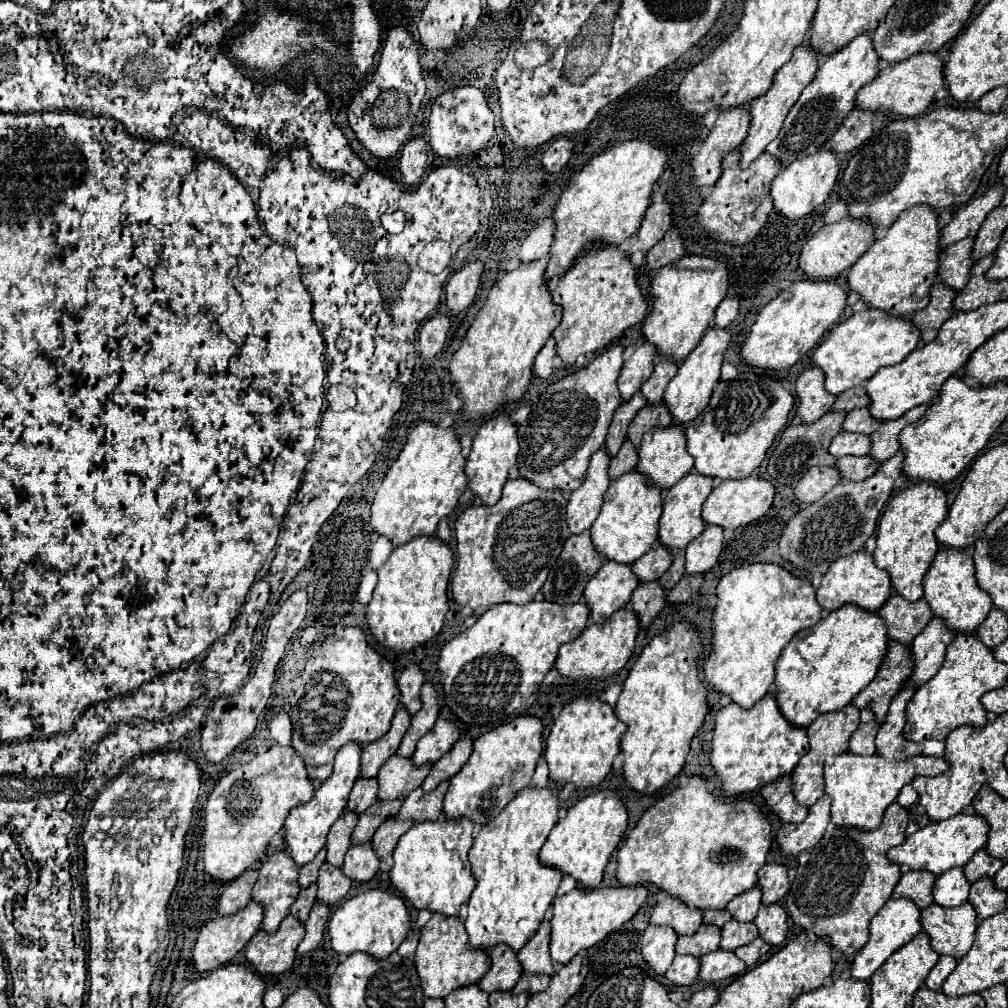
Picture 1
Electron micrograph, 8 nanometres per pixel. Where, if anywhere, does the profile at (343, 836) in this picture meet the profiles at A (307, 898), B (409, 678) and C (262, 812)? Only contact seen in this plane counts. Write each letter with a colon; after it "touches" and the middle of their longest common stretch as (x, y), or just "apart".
A: apart
B: apart
C: apart

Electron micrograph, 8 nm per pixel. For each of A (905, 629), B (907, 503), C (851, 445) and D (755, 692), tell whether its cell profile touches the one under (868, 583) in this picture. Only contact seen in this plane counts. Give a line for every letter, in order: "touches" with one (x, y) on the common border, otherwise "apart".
A: touches (884, 603)
B: touches (885, 570)
C: apart
D: touches (818, 601)

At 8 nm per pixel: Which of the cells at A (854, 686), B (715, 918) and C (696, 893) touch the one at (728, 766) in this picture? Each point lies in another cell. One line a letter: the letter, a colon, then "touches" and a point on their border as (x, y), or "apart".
A: touches (783, 715)
B: apart
C: touches (729, 797)

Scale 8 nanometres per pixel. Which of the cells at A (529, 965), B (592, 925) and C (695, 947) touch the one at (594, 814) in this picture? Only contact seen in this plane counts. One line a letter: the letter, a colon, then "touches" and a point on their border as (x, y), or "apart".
A: apart
B: touches (588, 887)
C: apart

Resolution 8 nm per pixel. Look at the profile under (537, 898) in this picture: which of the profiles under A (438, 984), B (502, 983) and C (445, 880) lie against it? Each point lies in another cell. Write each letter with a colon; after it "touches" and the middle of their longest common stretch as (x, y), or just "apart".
A: touches (468, 940)
B: touches (505, 943)
C: touches (471, 869)

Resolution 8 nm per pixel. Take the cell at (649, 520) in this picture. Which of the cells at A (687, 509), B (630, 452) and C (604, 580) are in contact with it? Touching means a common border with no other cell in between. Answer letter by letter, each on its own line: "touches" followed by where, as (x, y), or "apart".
A: touches (660, 514)
B: touches (623, 473)
C: touches (619, 561)

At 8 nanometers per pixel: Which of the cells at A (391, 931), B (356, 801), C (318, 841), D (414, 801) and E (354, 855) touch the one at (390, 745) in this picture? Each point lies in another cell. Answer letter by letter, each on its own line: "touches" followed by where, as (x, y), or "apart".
A: apart
B: touches (368, 777)
C: touches (360, 761)
D: apart
E: apart

